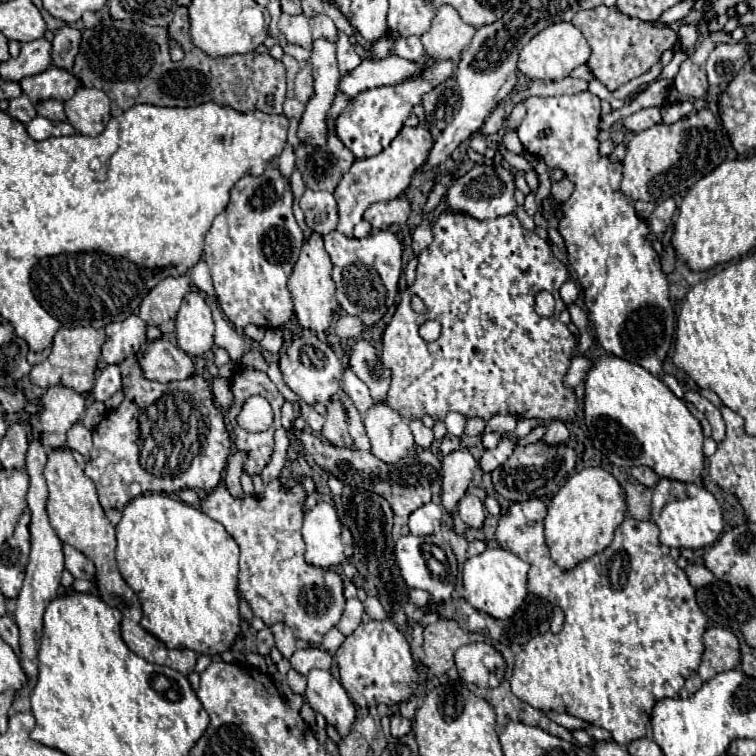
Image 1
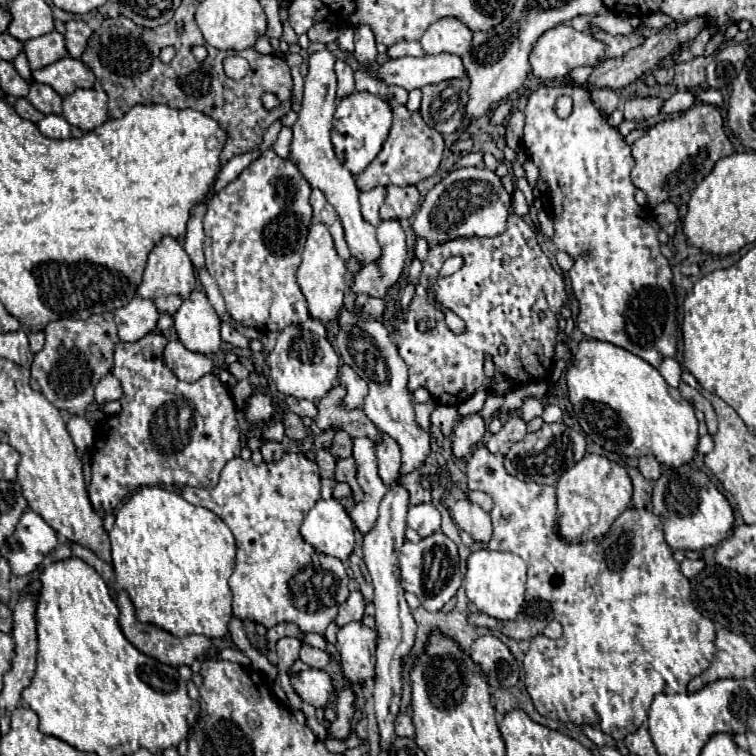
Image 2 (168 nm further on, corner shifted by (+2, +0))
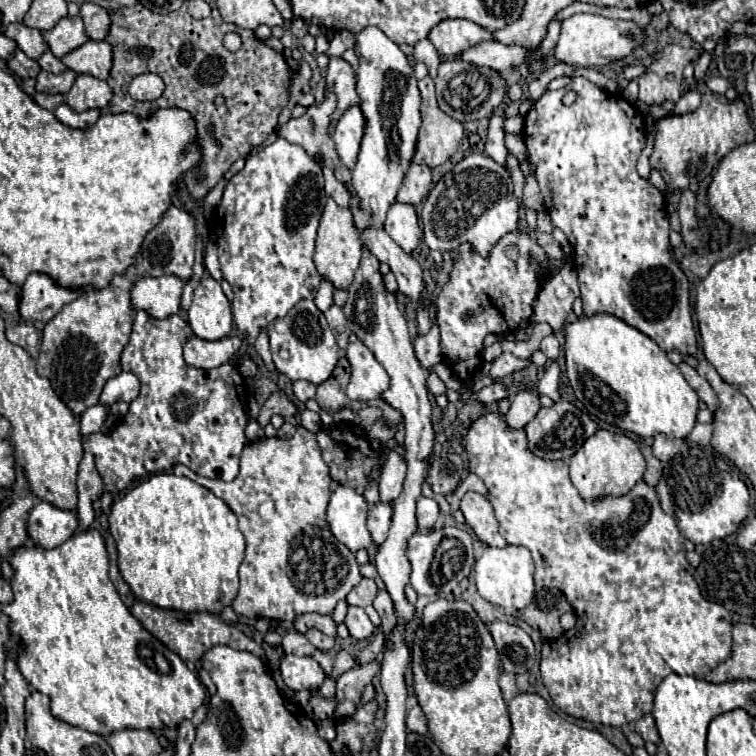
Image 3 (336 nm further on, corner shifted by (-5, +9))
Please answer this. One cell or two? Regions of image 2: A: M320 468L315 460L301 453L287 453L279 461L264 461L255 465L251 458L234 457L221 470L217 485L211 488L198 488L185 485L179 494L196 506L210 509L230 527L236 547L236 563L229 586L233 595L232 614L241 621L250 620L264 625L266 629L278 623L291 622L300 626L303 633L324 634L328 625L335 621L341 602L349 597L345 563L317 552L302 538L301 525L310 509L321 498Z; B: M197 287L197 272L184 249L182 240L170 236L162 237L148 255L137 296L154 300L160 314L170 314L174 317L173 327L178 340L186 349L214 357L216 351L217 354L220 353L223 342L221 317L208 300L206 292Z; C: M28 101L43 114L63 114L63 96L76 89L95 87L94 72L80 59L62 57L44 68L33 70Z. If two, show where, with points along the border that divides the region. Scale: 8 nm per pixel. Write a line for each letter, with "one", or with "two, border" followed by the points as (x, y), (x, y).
A: one
B: two, border (197, 288), (182, 301), (173, 313), (173, 316)
C: two, border (32, 81), (36, 80), (49, 84), (62, 96)

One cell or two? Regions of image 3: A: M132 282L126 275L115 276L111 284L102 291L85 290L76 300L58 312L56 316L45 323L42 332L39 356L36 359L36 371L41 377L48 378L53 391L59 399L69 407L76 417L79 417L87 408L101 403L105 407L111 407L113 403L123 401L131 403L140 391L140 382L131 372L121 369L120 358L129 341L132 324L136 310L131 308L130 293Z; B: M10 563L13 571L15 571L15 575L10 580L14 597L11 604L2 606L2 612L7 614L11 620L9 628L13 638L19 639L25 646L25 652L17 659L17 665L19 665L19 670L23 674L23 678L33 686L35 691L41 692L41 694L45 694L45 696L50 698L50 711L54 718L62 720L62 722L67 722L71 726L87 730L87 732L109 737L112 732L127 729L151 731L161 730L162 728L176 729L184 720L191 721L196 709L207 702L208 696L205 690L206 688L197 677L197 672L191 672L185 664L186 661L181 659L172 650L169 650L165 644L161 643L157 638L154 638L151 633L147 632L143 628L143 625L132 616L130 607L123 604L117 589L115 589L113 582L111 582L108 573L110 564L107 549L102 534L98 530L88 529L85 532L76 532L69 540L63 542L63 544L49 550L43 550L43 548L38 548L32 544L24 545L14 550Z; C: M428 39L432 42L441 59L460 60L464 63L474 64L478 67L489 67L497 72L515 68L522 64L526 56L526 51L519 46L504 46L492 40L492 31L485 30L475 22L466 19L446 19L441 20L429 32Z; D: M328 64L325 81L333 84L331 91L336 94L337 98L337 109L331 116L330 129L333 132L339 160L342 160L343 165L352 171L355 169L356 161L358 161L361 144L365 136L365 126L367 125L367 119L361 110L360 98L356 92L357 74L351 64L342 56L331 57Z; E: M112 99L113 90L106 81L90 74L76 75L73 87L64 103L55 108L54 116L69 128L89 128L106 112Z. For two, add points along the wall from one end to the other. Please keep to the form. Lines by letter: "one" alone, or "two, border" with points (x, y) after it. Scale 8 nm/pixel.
A: two, border (121, 371), (103, 385), (98, 398), (99, 402)
B: one
C: two, border (491, 40), (482, 40), (452, 57)
D: two, border (359, 103), (353, 103), (338, 118), (333, 131)
E: two, border (64, 103), (78, 112), (94, 108), (102, 112)

